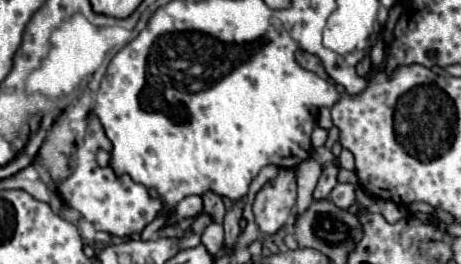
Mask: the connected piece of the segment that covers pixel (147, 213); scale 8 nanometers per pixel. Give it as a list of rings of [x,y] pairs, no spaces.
[[[88,119],[84,145],[76,147],[72,175],[60,183],[60,193],[64,201],[82,213],[86,221],[90,221],[96,231],[106,231],[116,237],[132,237],[136,233],[142,233],[142,229],[154,221],[158,211],[162,209],[162,203],[158,199],[152,199],[148,189],[140,183],[134,183],[130,177],[116,177],[110,167],[102,169],[96,163],[96,151],[100,147],[110,149],[110,141],[106,141],[106,135],[102,133],[102,125],[96,119]]]

